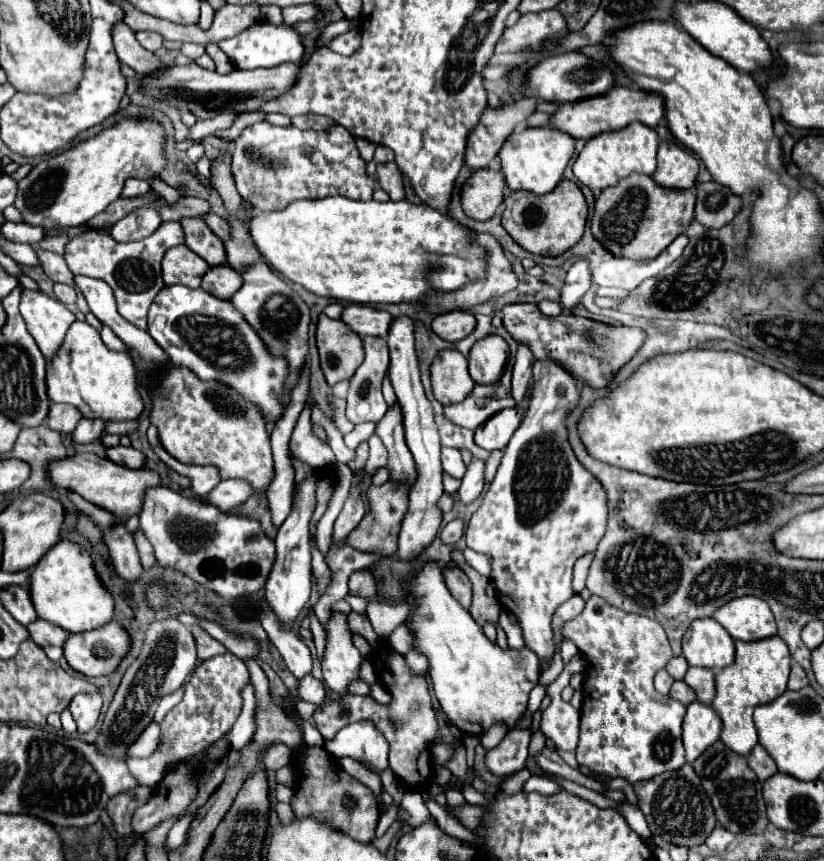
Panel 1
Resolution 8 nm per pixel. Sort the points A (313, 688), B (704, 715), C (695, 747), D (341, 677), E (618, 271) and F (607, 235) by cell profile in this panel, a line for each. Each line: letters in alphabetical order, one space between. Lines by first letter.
A
B C
D
E
F

